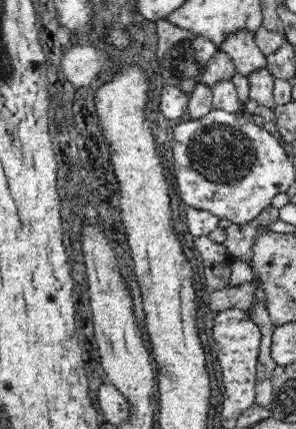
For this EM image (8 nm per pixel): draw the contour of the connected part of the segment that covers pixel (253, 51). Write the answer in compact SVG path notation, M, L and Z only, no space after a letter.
M248 30L233 32L221 44L221 51L231 57L236 72L243 76L249 76L251 72L257 72L257 70L265 68L267 64L266 56L256 46L253 32Z

